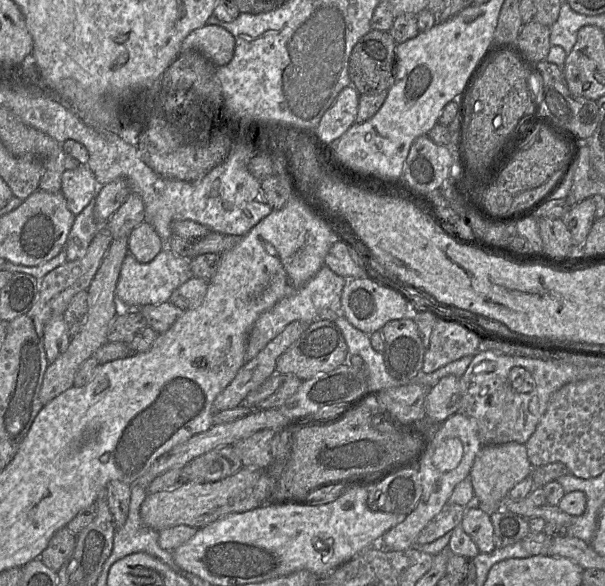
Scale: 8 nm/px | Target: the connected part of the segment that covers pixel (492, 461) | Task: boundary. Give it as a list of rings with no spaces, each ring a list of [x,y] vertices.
[[[509,442],[500,445],[483,445],[474,460],[469,475],[475,494],[474,503],[483,503],[498,511],[499,502],[517,483],[531,475],[532,469],[526,444]]]

